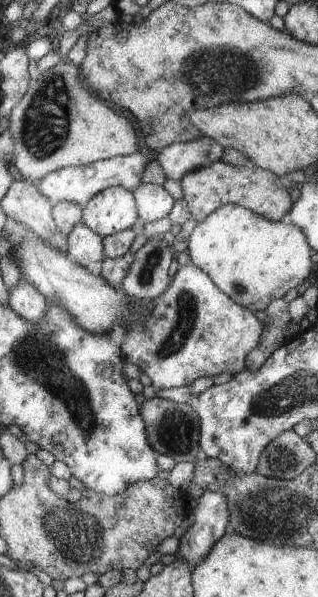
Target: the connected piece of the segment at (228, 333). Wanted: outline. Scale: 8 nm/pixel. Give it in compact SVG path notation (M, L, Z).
M190 259L184 266L175 267L173 285L159 301L157 316L148 318L146 328L142 324L130 326L126 338L119 337L118 343L127 362L137 365L152 381L151 386L157 392L175 387L190 387L198 378L214 378L220 374L232 377L247 368L248 354L260 345L265 326L262 315L236 304L226 292L218 288L214 280Z

